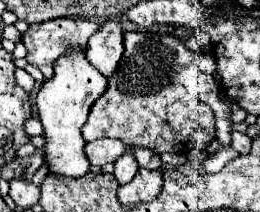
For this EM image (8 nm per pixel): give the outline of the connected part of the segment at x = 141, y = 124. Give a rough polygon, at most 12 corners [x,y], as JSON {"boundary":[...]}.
{"boundary":[[126,32],[84,140],[230,146],[231,110],[180,38]]}

